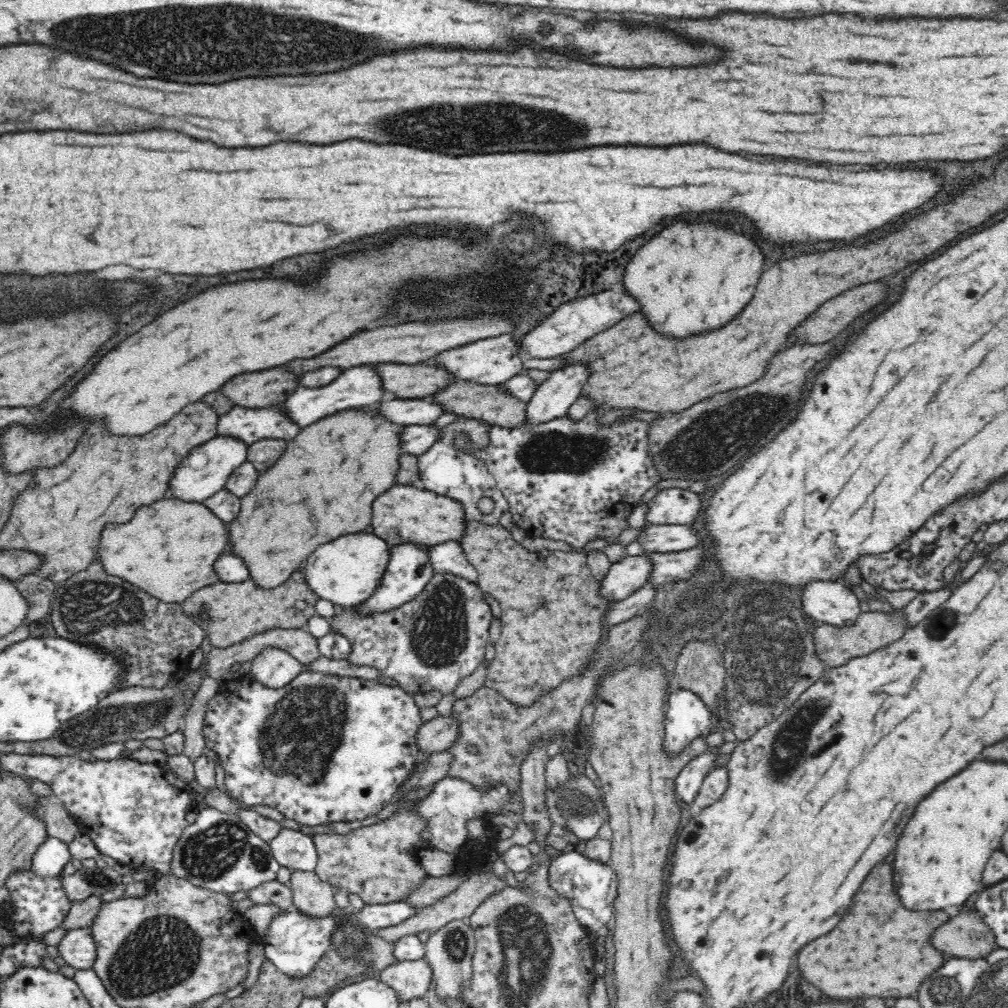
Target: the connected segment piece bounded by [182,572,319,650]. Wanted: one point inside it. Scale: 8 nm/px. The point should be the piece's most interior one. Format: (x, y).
(236, 612)

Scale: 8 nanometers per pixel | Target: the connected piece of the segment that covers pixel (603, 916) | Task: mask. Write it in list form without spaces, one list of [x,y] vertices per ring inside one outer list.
[[[576,852],[559,853],[549,868],[549,883],[558,894],[565,896],[579,923],[589,932],[604,932],[606,923],[614,916],[618,879],[606,863],[590,860]]]

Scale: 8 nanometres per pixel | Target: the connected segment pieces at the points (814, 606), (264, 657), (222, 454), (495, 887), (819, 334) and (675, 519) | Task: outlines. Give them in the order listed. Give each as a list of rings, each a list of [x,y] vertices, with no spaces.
[[[812,582],[804,588],[804,611],[817,624],[853,625],[860,616],[860,600],[844,582]]]
[[[270,648],[251,661],[250,676],[268,688],[279,689],[290,684],[304,670],[305,665],[296,657],[278,648]]]
[[[225,436],[211,438],[199,447],[193,448],[188,456],[185,456],[182,462],[174,468],[168,480],[166,499],[202,503],[203,500],[214,496],[216,492],[225,488],[232,471],[247,460],[248,447],[246,443],[238,439]]]
[[[492,871],[474,873],[468,877],[467,880],[464,880],[458,886],[457,890],[450,892],[447,896],[436,901],[435,904],[429,907],[424,907],[422,910],[418,910],[414,916],[406,918],[406,920],[403,920],[400,924],[396,924],[396,926],[373,930],[370,932],[370,935],[384,939],[384,941],[388,941],[390,946],[392,946],[392,944],[403,936],[418,935],[421,932],[432,934],[453,920],[468,919],[484,900],[494,893],[500,892],[504,887],[506,887],[504,880],[497,878],[492,874]]]
[[[872,282],[872,284],[864,284],[858,288],[852,288],[848,292],[842,292],[840,296],[828,300],[826,304],[820,306],[820,310],[816,310],[816,314],[812,314],[803,322],[798,324],[798,327],[792,330],[786,338],[786,346],[792,345],[819,345],[828,343],[832,338],[836,338],[840,332],[846,330],[848,324],[852,324],[856,318],[860,318],[862,314],[870,312],[870,306],[876,306],[878,302],[882,302],[886,296],[884,290],[884,282]]]
[[[668,488],[658,491],[648,502],[644,521],[650,525],[689,525],[700,510],[702,504],[698,493],[689,489]]]

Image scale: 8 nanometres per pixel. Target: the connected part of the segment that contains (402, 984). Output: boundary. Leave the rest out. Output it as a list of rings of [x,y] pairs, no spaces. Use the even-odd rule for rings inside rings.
[[[425,957],[387,966],[380,972],[380,980],[391,986],[401,1002],[427,996],[433,970]]]

